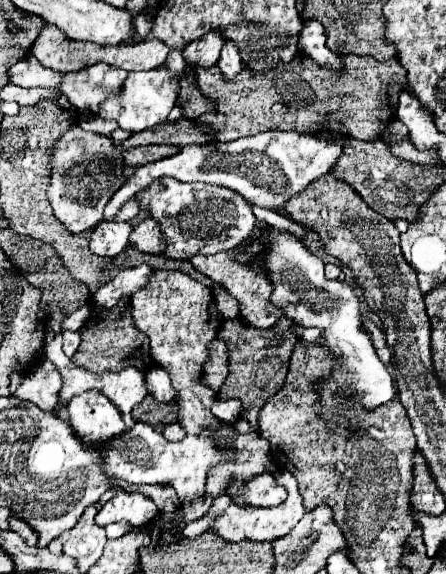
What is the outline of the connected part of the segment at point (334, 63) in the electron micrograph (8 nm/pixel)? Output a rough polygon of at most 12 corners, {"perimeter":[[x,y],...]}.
{"perimeter":[[304,20],[298,48],[318,64],[338,68],[324,26]]}

